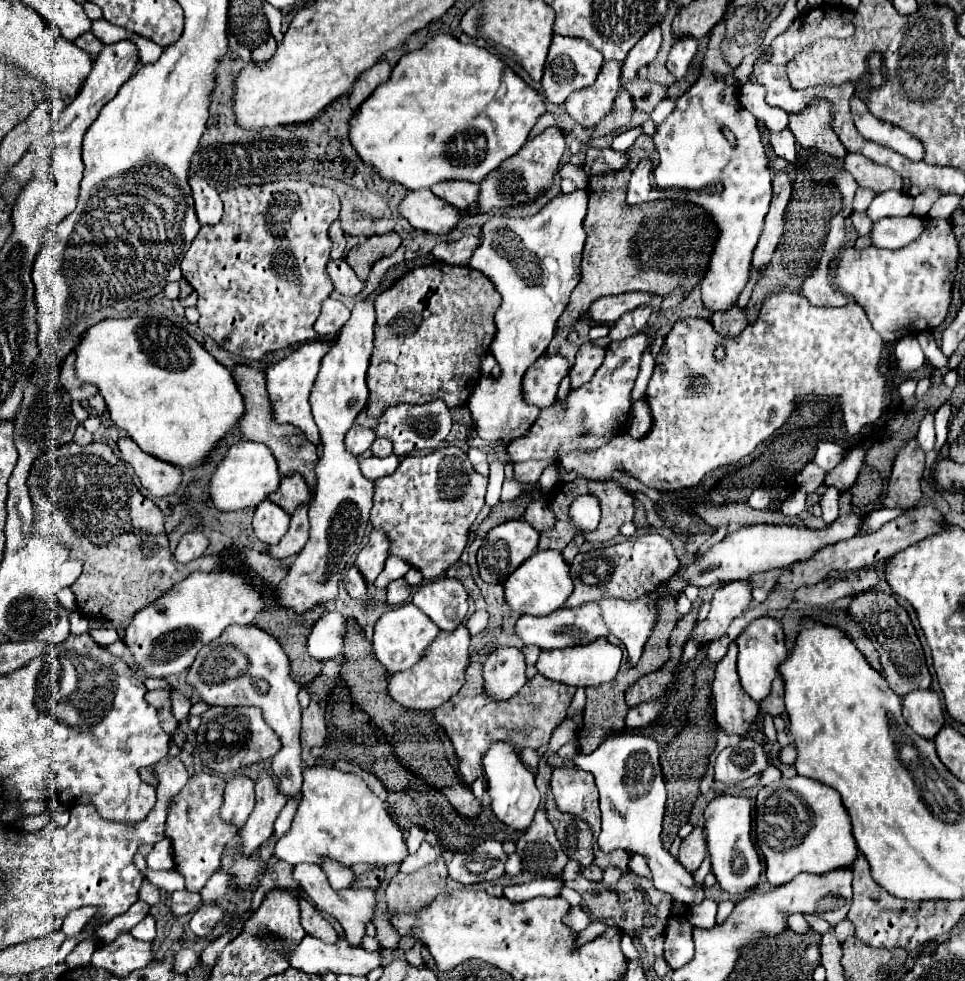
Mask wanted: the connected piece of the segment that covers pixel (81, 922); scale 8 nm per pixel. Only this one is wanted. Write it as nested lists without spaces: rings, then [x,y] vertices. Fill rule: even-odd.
[[[84,907],[68,913],[61,928],[66,937],[76,937],[95,913],[96,908],[92,907]]]

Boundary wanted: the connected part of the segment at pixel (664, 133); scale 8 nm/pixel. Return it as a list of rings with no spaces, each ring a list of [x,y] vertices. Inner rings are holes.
[[[704,74],[698,82],[676,100],[674,112],[658,126],[652,136],[654,150],[658,154],[658,162],[652,170],[654,180],[660,188],[678,188],[678,190],[702,190],[714,182],[722,184],[722,192],[710,196],[710,216],[714,226],[718,228],[718,240],[714,242],[714,252],[710,254],[710,268],[702,278],[702,302],[712,310],[726,310],[736,304],[738,294],[748,282],[752,252],[762,236],[762,224],[772,200],[772,170],[768,164],[768,156],[764,152],[760,130],[756,118],[742,108],[738,100],[738,88],[734,84],[726,84],[724,78],[714,74]],[[726,130],[736,136],[736,146],[732,146],[726,138]]]

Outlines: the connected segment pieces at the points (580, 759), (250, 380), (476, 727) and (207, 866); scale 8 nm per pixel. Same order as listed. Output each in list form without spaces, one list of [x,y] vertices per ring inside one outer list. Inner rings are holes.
[[[624,730],[606,738],[592,754],[578,754],[574,758],[576,766],[588,770],[596,778],[600,792],[600,812],[602,812],[602,832],[598,836],[598,846],[602,852],[612,852],[616,848],[642,854],[652,870],[652,882],[658,890],[668,892],[676,902],[694,906],[704,900],[700,884],[696,886],[694,878],[682,864],[668,854],[662,846],[662,818],[666,804],[666,788],[658,762],[660,744],[652,736],[636,730]]]
[[[236,364],[232,368],[232,376],[236,380],[236,386],[240,390],[240,394],[244,396],[244,416],[238,420],[238,428],[242,438],[252,440],[252,442],[262,442],[266,444],[274,458],[278,460],[278,470],[280,474],[290,474],[290,472],[300,472],[304,476],[304,480],[308,482],[310,488],[314,488],[316,484],[316,476],[314,476],[314,466],[318,462],[318,450],[314,444],[308,442],[306,434],[298,428],[298,426],[284,426],[284,424],[276,424],[270,416],[270,404],[268,404],[268,394],[264,388],[264,376],[260,370],[254,370],[252,366],[246,364]]]
[[[470,662],[470,666],[466,668],[466,684],[452,700],[434,710],[434,720],[444,728],[446,736],[454,746],[456,758],[460,760],[462,780],[466,784],[472,784],[474,780],[484,778],[482,758],[492,744],[508,742],[516,748],[532,750],[546,746],[552,730],[564,720],[570,700],[574,698],[574,692],[574,686],[566,686],[548,680],[542,674],[536,674],[510,700],[490,700],[484,690],[482,662]]]
[[[194,774],[190,776],[186,788],[170,800],[166,810],[166,838],[172,844],[174,852],[174,870],[178,870],[186,880],[186,890],[200,892],[212,872],[220,866],[222,850],[238,834],[234,824],[226,824],[220,818],[222,808],[222,792],[224,792],[224,778],[216,774]]]

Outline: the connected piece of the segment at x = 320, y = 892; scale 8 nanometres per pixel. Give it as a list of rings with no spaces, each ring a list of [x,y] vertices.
[[[298,864],[294,866],[292,870],[292,876],[294,880],[298,882],[298,886],[310,896],[310,900],[316,904],[316,908],[324,914],[330,914],[334,916],[342,928],[346,930],[346,940],[352,944],[352,946],[360,946],[362,942],[362,936],[364,936],[364,926],[366,922],[370,922],[370,916],[374,912],[374,906],[376,906],[376,896],[374,892],[364,892],[360,888],[344,888],[344,890],[334,890],[330,884],[328,884],[328,878],[326,874],[320,870],[320,866],[316,864]]]

